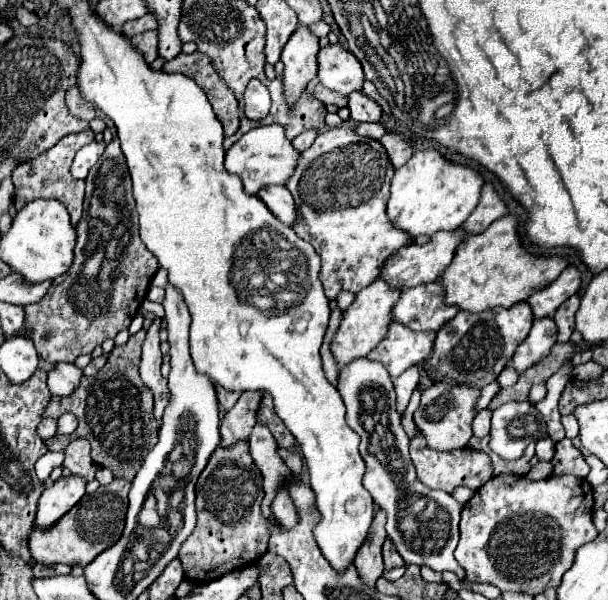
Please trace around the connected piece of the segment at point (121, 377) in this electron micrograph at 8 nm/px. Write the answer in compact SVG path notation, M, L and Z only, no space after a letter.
M141 329L138 334L130 336L124 346L115 346L108 355L106 365L96 374L94 382L80 382L80 386L70 396L50 398L42 418L58 420L66 412L72 412L78 418L78 428L72 434L52 440L52 450L64 448L68 440L86 438L92 444L92 460L96 464L108 466L116 478L132 480L136 476L142 460L158 440L158 424L152 416L152 392L142 384L139 374L145 336L146 330Z

